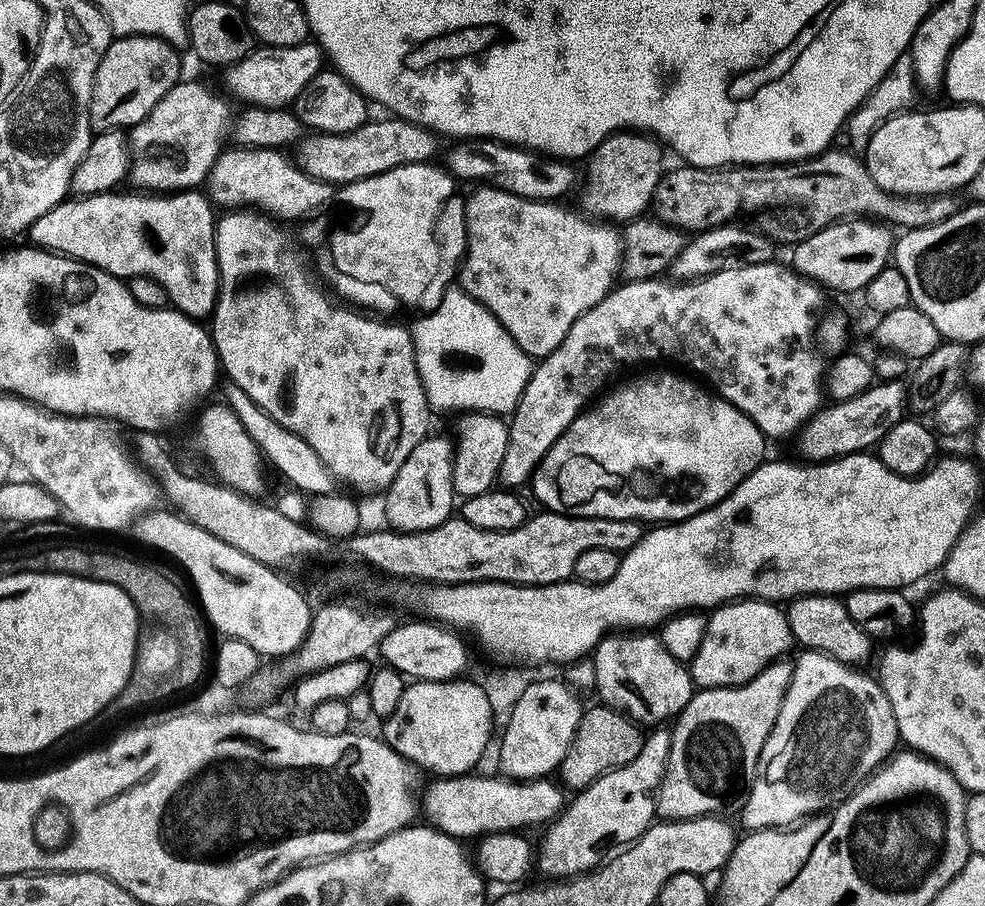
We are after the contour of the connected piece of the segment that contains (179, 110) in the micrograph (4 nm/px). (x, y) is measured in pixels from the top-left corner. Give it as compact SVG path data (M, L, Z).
M196 80L176 84L151 114L131 129L134 176L145 180L152 194L175 194L207 185L218 158L226 151L224 135L229 135L233 116L227 102L206 85Z

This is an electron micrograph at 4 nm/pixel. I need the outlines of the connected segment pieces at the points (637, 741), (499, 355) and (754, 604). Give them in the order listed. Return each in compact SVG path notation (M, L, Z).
M589 707L585 711L576 731L574 742L566 754L564 764L560 767L559 775L564 776L563 783L569 789L571 789L570 787L577 788L576 790L589 788L591 784L598 782L598 778L602 778L616 768L634 762L634 758L638 758L638 754L642 754L646 736L645 733L640 733L643 732L641 725L637 724L635 720L628 719L623 712L618 712L615 708L595 707Z
M452 286L438 307L419 319L416 325L411 325L410 331L429 408L437 413L515 412L532 377L534 360L521 350L514 338L510 338L494 314L487 312L459 287Z
M742 600L723 605L707 617L708 629L702 650L690 662L692 682L697 689L740 688L762 670L787 657L794 648L788 616L783 607L767 600Z

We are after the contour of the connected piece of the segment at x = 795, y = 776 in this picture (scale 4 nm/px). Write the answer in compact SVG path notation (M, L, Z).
M808 650L803 655L800 661L795 661L794 678L782 702L782 714L778 714L778 722L762 750L760 773L742 809L748 832L762 832L765 828L788 830L805 818L827 813L845 799L849 789L881 767L897 751L896 744L901 743L890 698L880 687L879 679L871 680L864 670L838 662L825 652Z

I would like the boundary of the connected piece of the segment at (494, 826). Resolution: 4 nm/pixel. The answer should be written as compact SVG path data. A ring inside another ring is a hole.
M480 775L440 778L429 792L427 789L422 808L439 831L455 836L461 842L469 842L500 833L519 833L526 830L524 828L536 828L539 824L548 826L565 811L565 789L559 783L551 784L551 779L513 782L507 778L491 780Z

